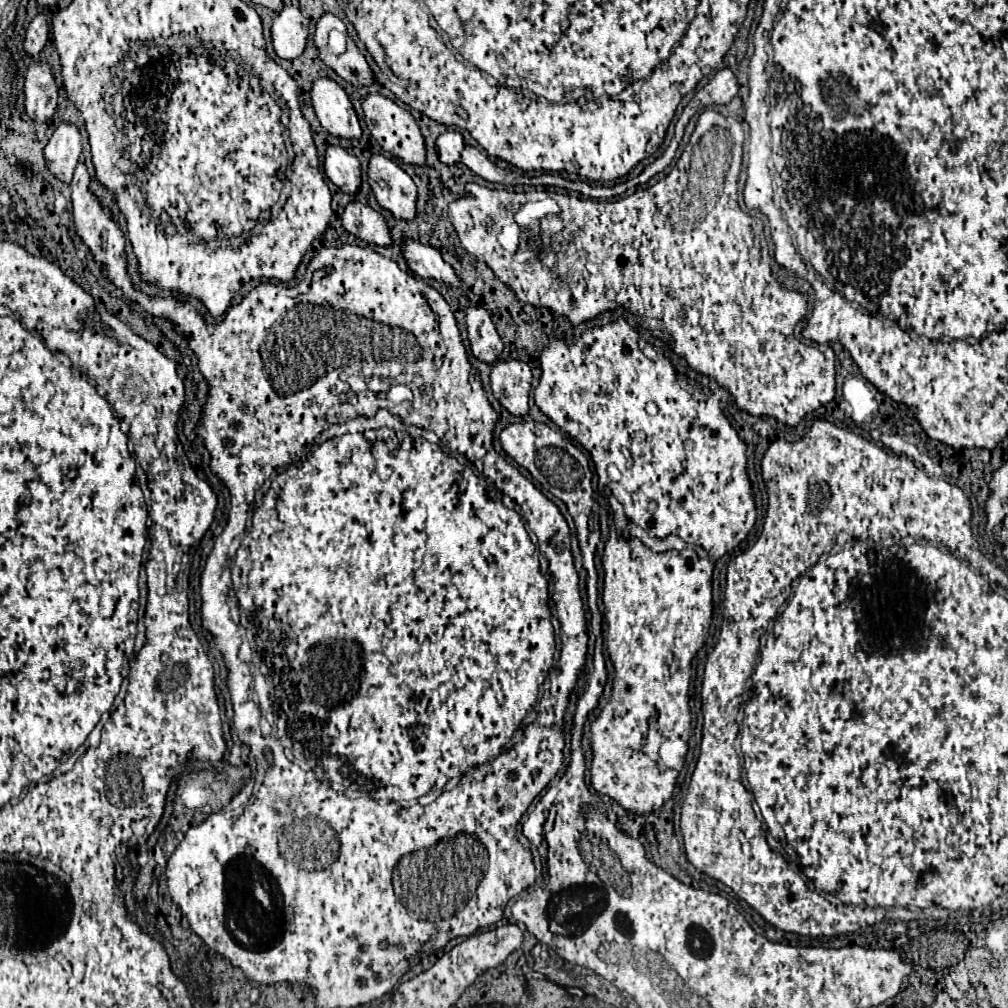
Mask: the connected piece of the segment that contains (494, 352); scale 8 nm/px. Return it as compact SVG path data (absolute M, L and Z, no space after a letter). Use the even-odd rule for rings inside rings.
M480 307L466 309L466 325L468 325L468 339L476 359L484 363L494 363L504 349L500 335L490 319L490 315Z

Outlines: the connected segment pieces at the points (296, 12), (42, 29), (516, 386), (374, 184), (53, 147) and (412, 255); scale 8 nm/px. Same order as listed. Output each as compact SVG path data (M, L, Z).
M284 7L272 23L274 51L282 59L296 59L302 55L308 39L308 19L298 7Z
M38 13L28 31L26 31L26 37L24 37L24 53L30 55L30 57L36 57L42 47L46 45L46 39L48 39L48 23L46 23L46 17L44 13Z
M500 361L494 363L492 373L492 393L512 415L526 417L528 415L528 399L530 399L530 383L532 371L524 361Z
M372 155L368 183L378 205L390 211L396 219L412 221L416 217L416 185L396 161L384 155Z
M60 123L44 149L46 167L56 175L56 179L70 183L80 153L82 153L82 143L78 127L72 123Z
M404 239L404 259L408 267L424 279L434 279L438 283L442 281L442 285L448 285L448 287L462 287L462 281L458 279L452 265L448 265L442 259L440 251L430 245Z

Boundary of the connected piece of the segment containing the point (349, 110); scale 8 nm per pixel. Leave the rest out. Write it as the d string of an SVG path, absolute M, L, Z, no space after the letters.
M318 79L310 89L312 107L322 127L336 137L360 139L362 127L346 91L332 79Z

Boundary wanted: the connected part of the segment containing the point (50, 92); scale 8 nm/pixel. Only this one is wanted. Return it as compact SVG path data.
M32 63L24 83L26 115L36 123L46 123L54 117L58 87L46 63Z

